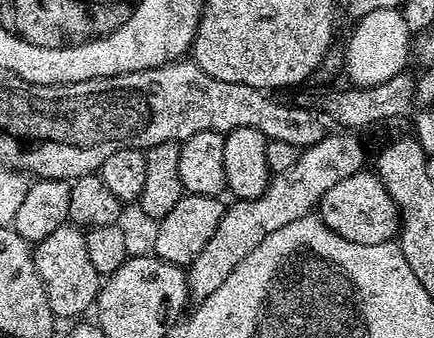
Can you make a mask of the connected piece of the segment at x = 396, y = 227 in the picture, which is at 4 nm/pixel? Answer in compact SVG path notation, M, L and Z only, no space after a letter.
M363 169L326 191L319 201L318 216L344 239L365 246L393 240L401 230L401 213L377 172Z

